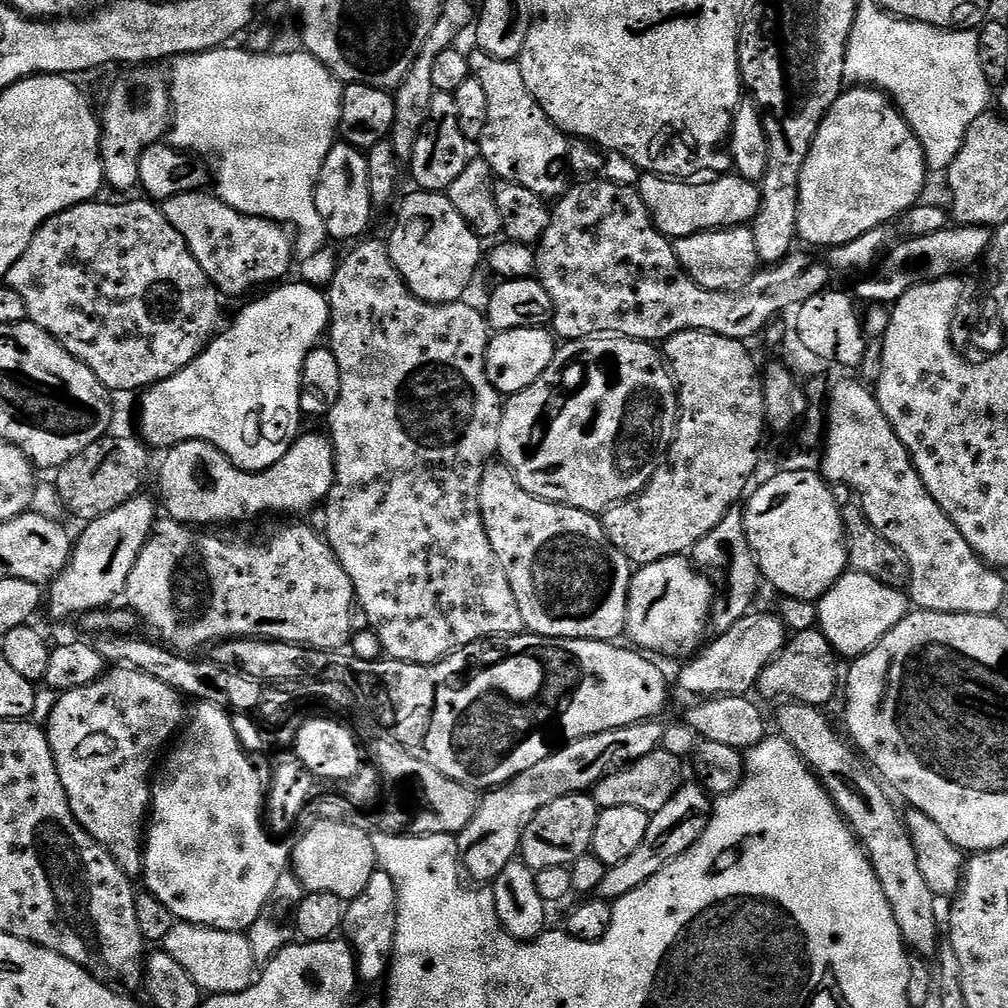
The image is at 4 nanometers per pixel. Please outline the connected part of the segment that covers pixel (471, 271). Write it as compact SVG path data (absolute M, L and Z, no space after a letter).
M415 190L400 204L400 213L396 216L396 225L392 228L392 237L386 240L388 257L398 270L407 288L427 304L454 304L468 288L468 283L476 276L476 267L482 264L481 237L466 223L462 214L454 210L447 195L442 192Z

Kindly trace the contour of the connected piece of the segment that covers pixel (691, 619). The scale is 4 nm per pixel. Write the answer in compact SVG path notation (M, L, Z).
M687 555L662 558L658 562L637 567L632 573L628 609L624 619L627 639L632 639L631 643L637 649L648 654L661 652L664 656L691 657L705 643L704 631L707 633L710 628L713 603L714 589L711 580L697 569Z

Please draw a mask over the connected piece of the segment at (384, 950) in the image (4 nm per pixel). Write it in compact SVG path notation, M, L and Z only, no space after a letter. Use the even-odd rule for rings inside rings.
M382 870L373 872L370 882L366 882L366 890L354 899L347 901L344 909L343 939L348 941L356 956L356 974L361 981L372 984L375 980L383 981L392 963L392 947L396 941L396 887L394 882Z

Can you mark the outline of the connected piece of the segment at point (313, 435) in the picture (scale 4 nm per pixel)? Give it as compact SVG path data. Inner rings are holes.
M305 431L286 450L282 462L274 462L261 472L243 472L234 466L212 444L204 440L187 440L175 444L163 453L164 461L160 464L160 496L162 505L171 519L189 526L216 526L212 524L240 524L244 512L248 516L260 516L263 512L308 512L312 507L323 505L328 498L328 491L336 482L336 455L331 439L327 435L319 436L316 432Z

